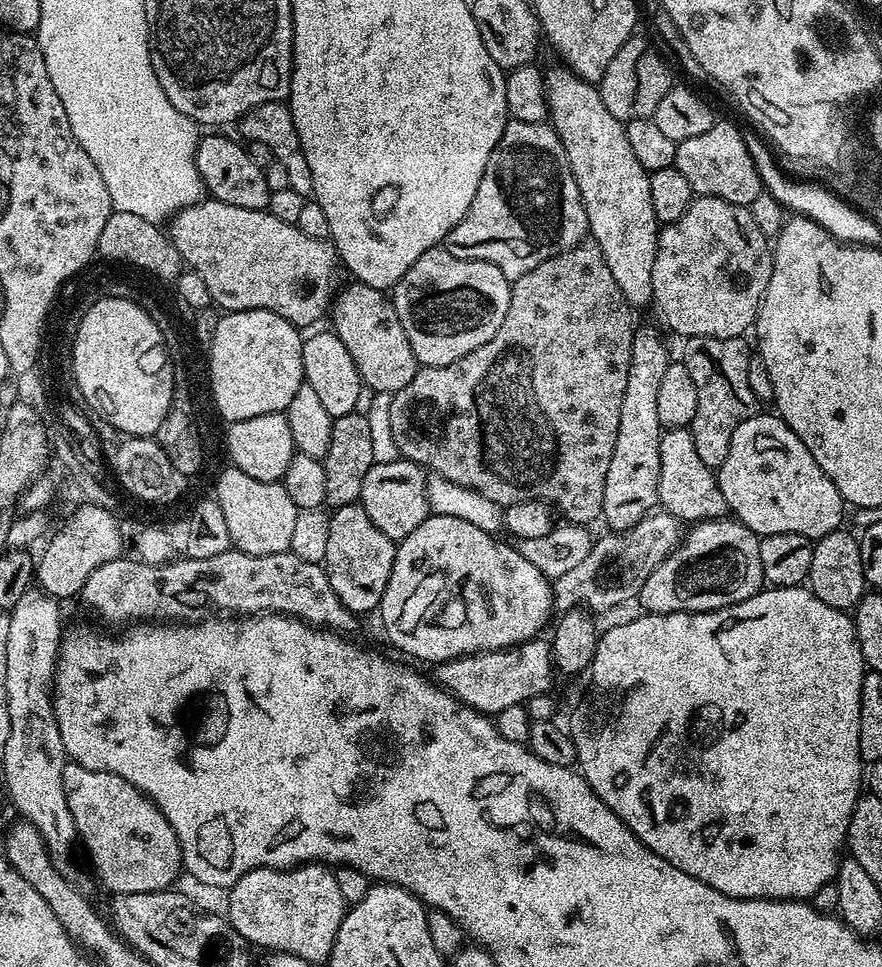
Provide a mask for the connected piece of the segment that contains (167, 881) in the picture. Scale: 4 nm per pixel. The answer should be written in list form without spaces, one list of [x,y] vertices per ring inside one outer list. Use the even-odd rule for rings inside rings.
[[[65,763],[62,770],[62,782],[64,783],[64,793],[66,794],[66,802],[70,806],[70,814],[74,814],[74,822],[78,829],[78,840],[88,851],[88,856],[92,859],[92,868],[96,871],[96,876],[100,879],[100,884],[104,888],[109,888],[109,893],[115,894],[142,894],[143,892],[162,892],[173,887],[172,884],[179,876],[182,876],[184,866],[184,855],[180,849],[180,839],[178,834],[174,834],[174,826],[170,826],[170,822],[166,822],[166,818],[162,814],[162,810],[152,800],[148,799],[143,792],[139,792],[130,782],[126,782],[126,778],[118,778],[118,774],[110,774],[109,772],[99,772],[98,770],[86,770],[86,766],[81,764]]]

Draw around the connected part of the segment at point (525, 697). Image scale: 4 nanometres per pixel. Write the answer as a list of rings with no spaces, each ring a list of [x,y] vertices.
[[[537,638],[497,652],[479,652],[473,656],[447,660],[445,664],[435,665],[430,676],[445,692],[475,712],[495,714],[506,710],[506,706],[527,705],[536,695],[551,693],[552,679],[558,676],[552,649],[542,641]]]

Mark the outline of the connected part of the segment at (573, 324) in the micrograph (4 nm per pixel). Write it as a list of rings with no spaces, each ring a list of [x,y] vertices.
[[[583,242],[565,252],[557,252],[549,260],[543,260],[537,268],[522,274],[512,284],[508,317],[490,342],[470,350],[470,354],[462,354],[462,358],[458,358],[458,362],[450,362],[450,366],[421,367],[409,385],[391,393],[388,401],[391,441],[400,450],[399,455],[427,469],[433,468],[431,471],[444,480],[472,488],[498,506],[542,500],[557,513],[560,511],[569,524],[588,526],[591,520],[599,521],[602,516],[602,490],[606,490],[606,472],[610,470],[610,458],[614,455],[614,440],[618,438],[618,422],[622,418],[622,400],[626,394],[626,378],[630,374],[634,331],[631,311],[633,309],[628,299],[622,290],[618,290],[618,282],[614,282],[614,274],[610,274],[610,266],[606,266],[606,258],[595,242]]]

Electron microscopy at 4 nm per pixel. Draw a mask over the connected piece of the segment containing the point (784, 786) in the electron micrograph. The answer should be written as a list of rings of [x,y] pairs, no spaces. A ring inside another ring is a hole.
[[[768,586],[742,602],[709,612],[639,615],[599,633],[590,665],[592,685],[584,701],[566,721],[576,747],[576,764],[584,781],[647,848],[686,874],[706,882],[706,886],[739,900],[811,901],[818,889],[835,881],[842,859],[839,848],[845,847],[848,820],[862,795],[858,730],[860,691],[866,669],[853,617],[847,611],[826,606],[807,586]]]

